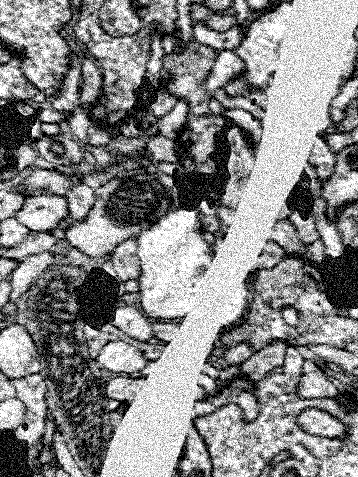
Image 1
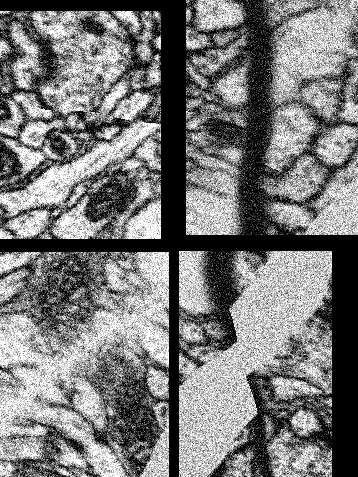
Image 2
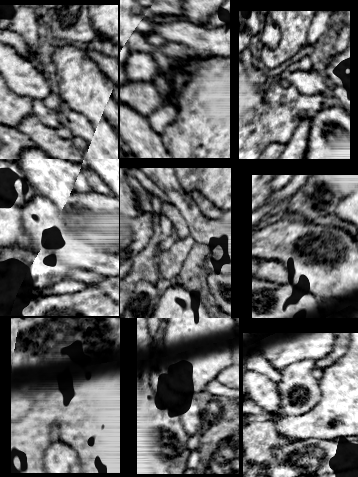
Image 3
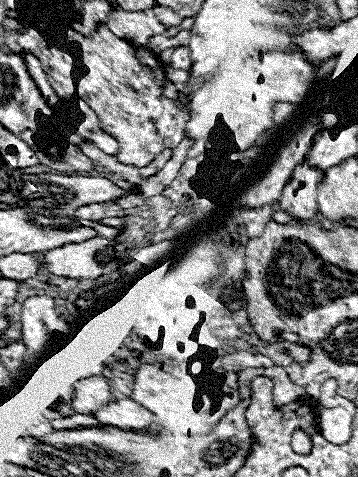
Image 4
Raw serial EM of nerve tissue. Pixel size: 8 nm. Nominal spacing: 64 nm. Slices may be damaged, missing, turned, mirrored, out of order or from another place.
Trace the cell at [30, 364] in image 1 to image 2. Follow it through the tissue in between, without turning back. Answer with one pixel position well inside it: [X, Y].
[14, 339]

